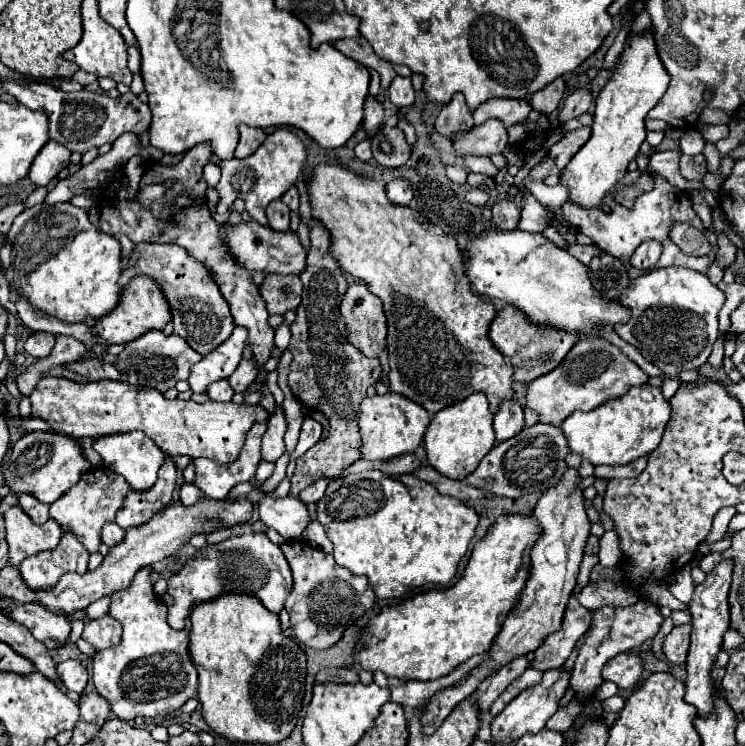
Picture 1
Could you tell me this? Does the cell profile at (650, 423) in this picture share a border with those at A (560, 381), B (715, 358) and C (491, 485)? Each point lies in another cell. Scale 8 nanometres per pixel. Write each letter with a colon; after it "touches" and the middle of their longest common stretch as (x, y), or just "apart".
A: touches (603, 402)
B: apart
C: touches (564, 438)

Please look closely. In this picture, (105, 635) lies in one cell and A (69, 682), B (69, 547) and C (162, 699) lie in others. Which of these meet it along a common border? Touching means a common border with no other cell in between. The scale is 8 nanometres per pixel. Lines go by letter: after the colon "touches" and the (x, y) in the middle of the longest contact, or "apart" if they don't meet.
A: apart
B: apart
C: touches (120, 635)

